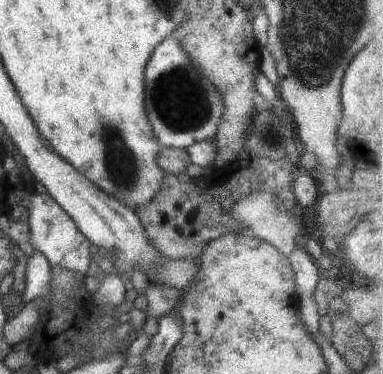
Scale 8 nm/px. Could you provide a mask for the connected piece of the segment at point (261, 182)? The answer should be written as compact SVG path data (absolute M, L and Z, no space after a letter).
M250 155L245 160L236 160L222 169L214 168L209 176L203 176L199 179L191 179L187 183L179 181L177 176L172 173L165 173L163 185L157 195L145 205L135 207L133 212L138 217L149 245L158 251L158 254L169 259L184 259L190 262L198 262L198 255L202 251L202 246L214 239L220 238L235 231L243 229L240 223L237 223L230 216L230 209L237 199L242 199L253 191L266 191L276 195L290 215L297 210L296 199L294 198L293 184L297 178L297 169L287 162L286 158L273 161Z

